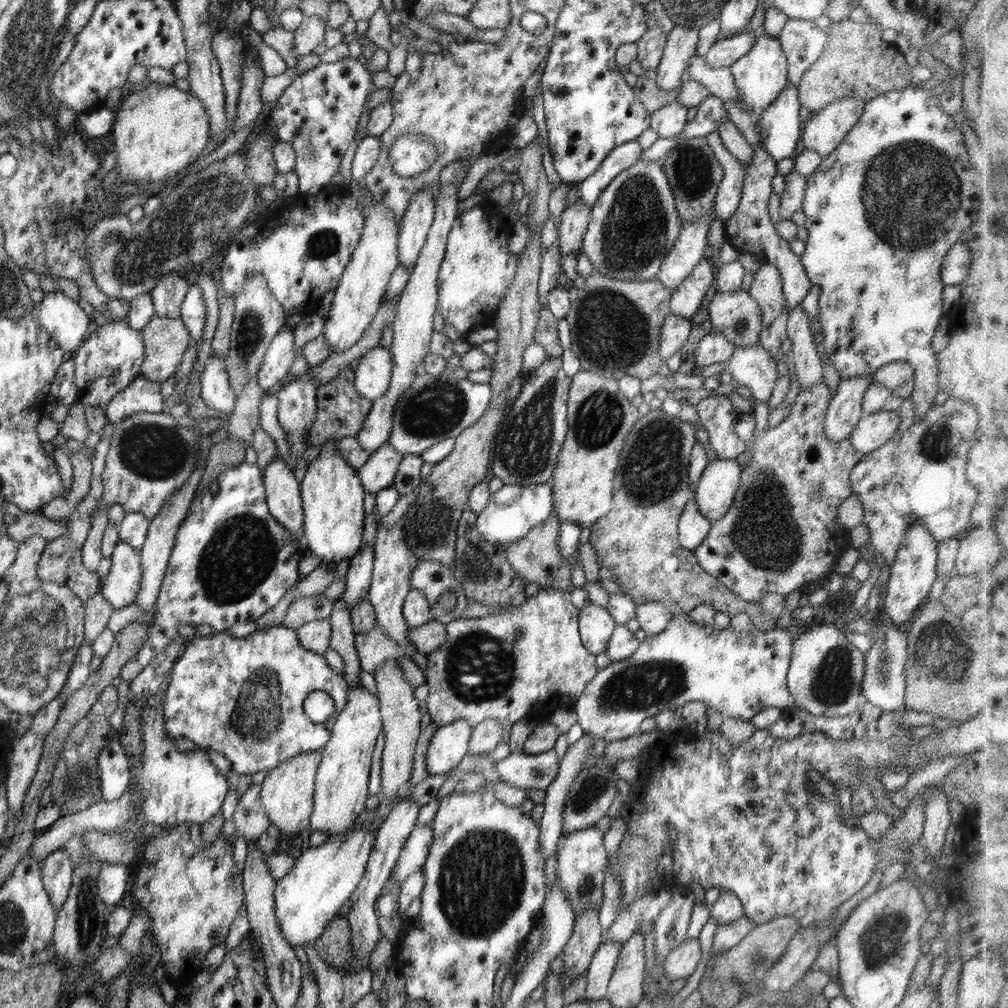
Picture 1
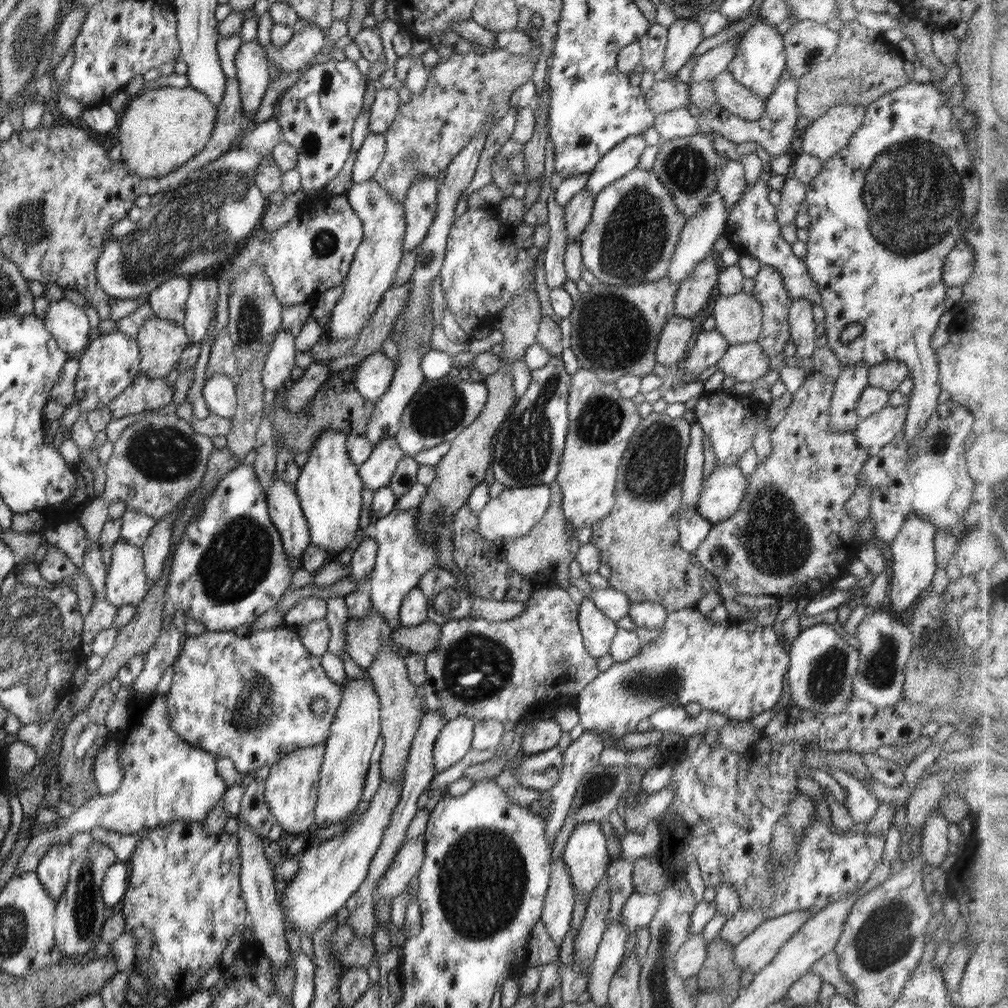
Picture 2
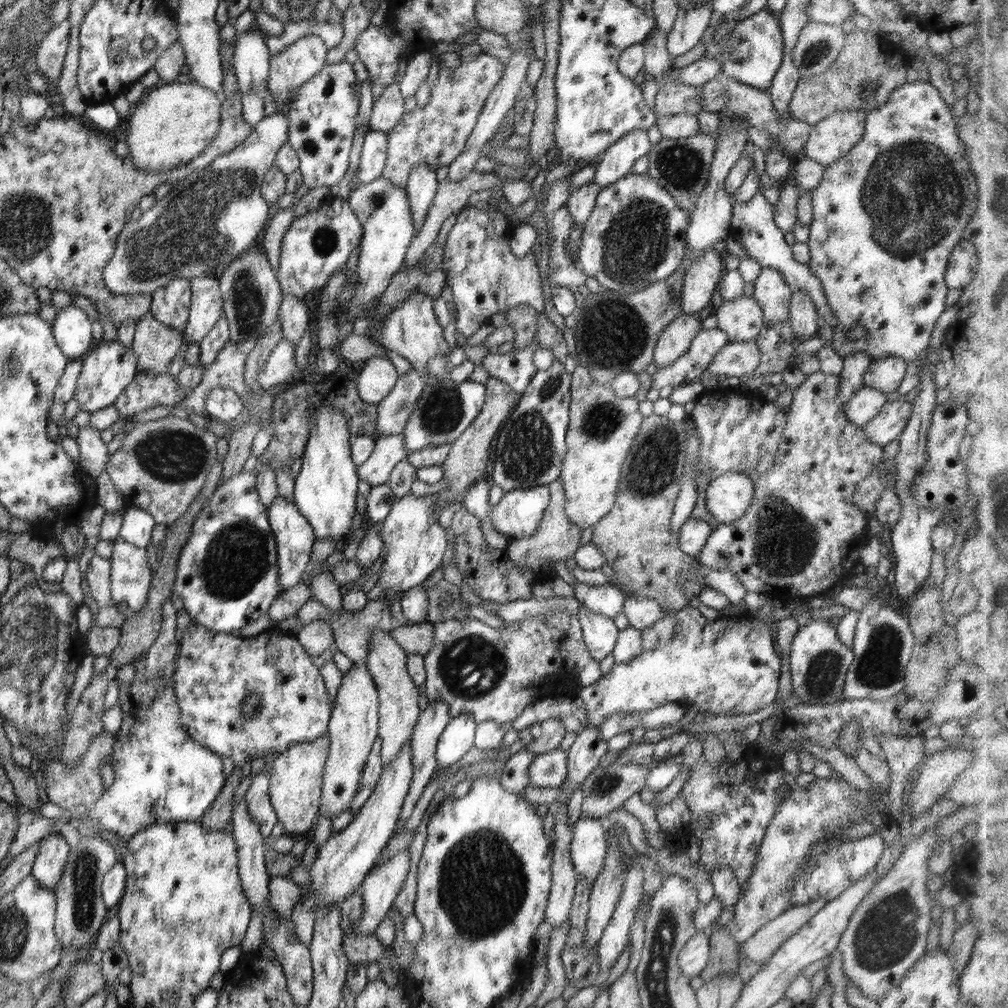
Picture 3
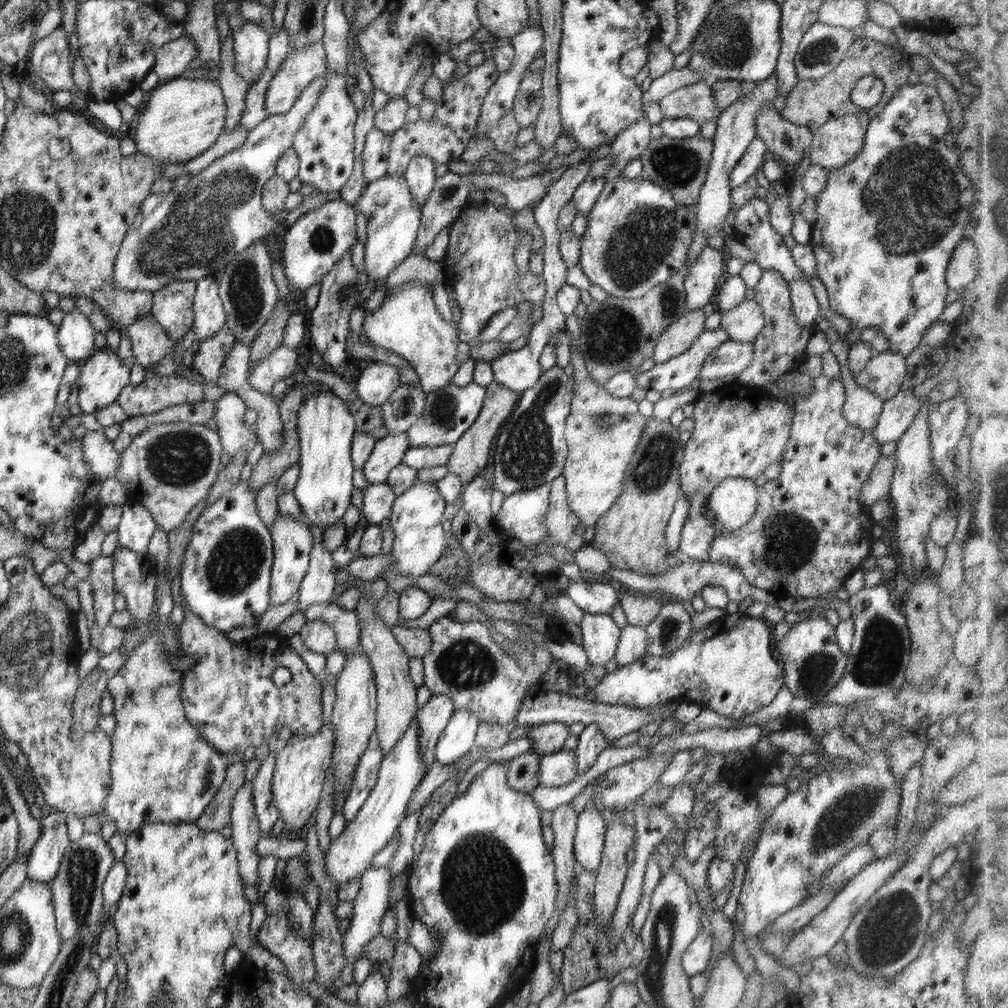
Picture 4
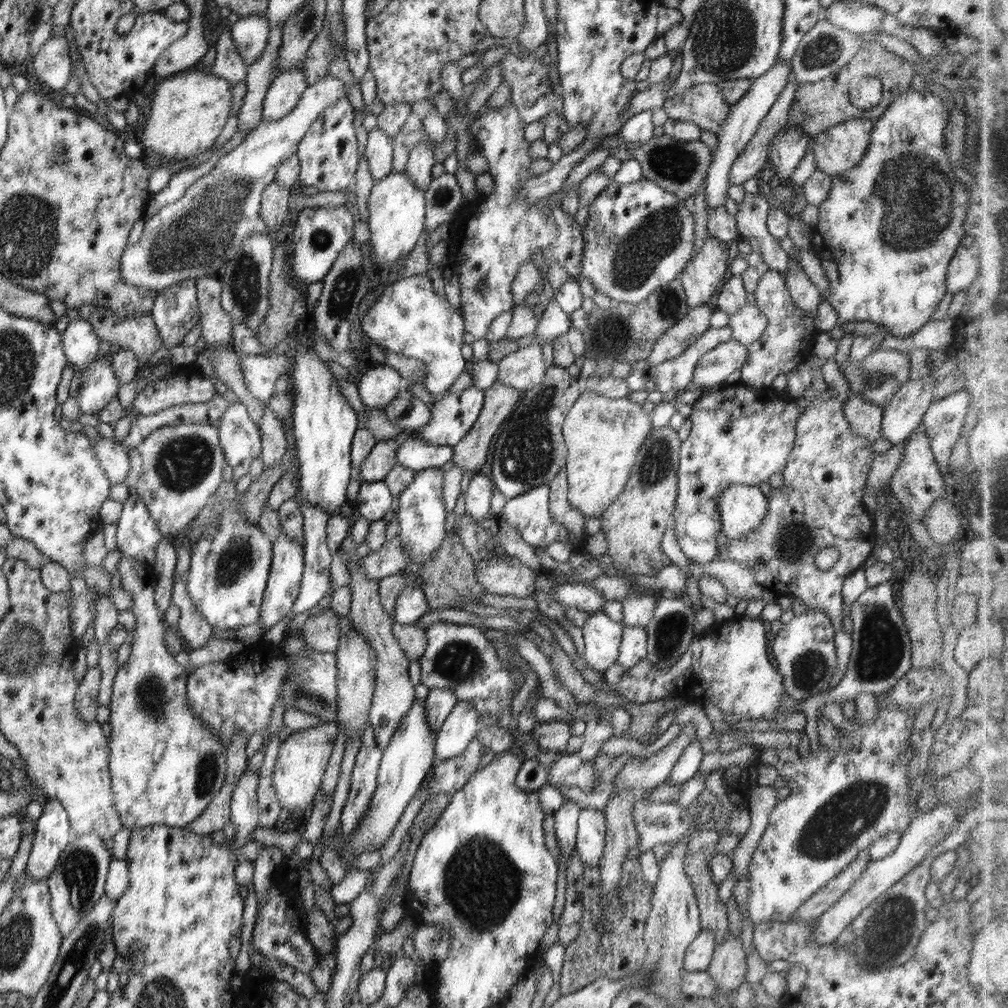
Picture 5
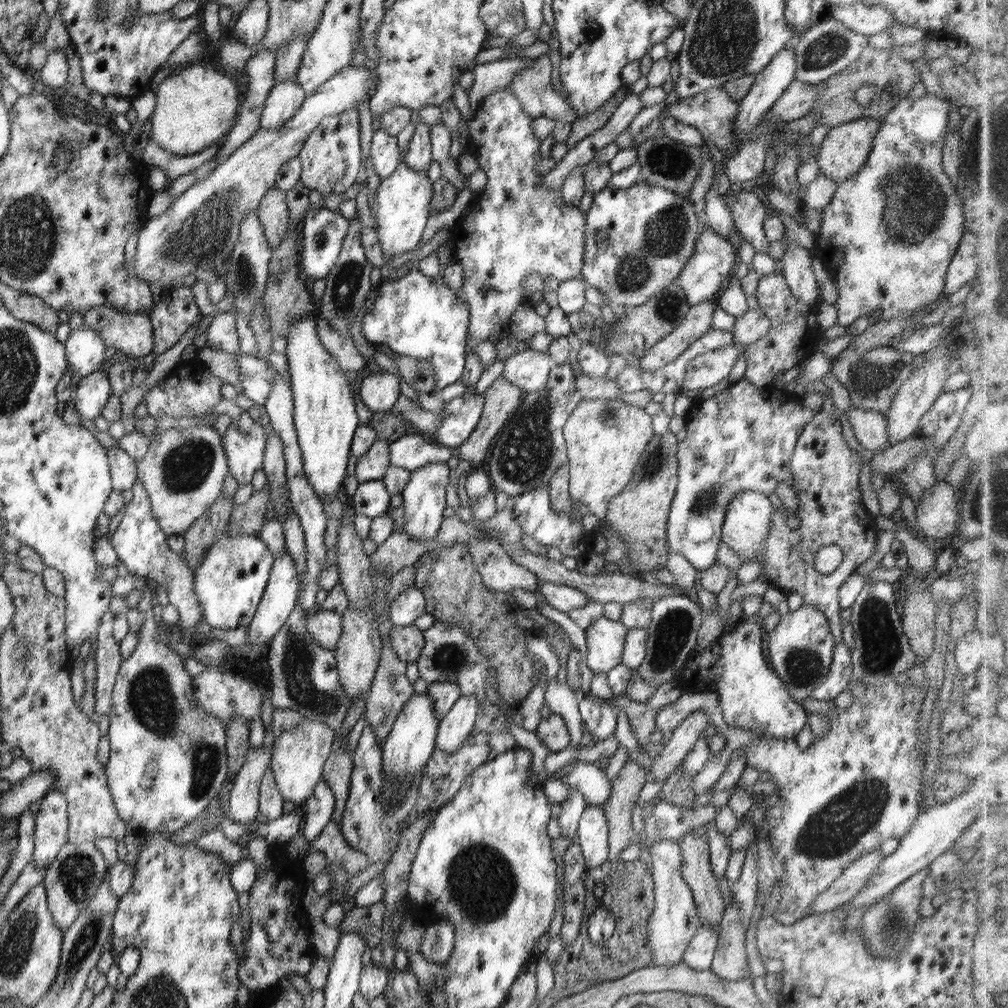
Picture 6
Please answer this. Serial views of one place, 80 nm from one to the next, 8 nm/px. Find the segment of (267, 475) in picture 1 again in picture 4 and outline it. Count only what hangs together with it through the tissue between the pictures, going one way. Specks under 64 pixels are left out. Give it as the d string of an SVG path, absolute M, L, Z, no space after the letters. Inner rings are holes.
M281 512L275 517L276 520L269 529L273 541L269 606L284 604L299 591L309 567L309 555L312 552L312 546L314 546L314 535L310 534L306 521L297 520L293 516L283 516Z

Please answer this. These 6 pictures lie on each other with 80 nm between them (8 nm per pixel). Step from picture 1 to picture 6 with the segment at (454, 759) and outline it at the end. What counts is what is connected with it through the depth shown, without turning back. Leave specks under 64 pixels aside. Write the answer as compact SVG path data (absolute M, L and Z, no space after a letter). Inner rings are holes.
M474 695L459 696L450 712L439 722L435 746L444 752L454 752L475 728L479 700Z

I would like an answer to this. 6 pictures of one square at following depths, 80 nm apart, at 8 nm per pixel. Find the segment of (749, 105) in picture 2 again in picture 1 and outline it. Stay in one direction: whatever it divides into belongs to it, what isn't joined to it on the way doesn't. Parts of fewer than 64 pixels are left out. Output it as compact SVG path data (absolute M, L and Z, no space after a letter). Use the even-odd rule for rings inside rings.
M697 56L690 59L688 63L688 72L693 81L699 82L706 87L712 95L720 100L733 100L736 106L744 105L739 99L739 90L735 85L735 78L732 76L729 68L712 69L706 65L705 56Z

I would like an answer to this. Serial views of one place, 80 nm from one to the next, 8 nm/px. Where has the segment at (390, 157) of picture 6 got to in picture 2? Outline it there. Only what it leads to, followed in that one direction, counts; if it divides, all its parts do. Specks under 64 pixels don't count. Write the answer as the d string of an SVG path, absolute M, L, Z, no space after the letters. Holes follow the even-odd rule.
M370 133L363 140L356 152L352 180L356 184L372 180L374 173L381 165L385 153L386 139L384 135Z

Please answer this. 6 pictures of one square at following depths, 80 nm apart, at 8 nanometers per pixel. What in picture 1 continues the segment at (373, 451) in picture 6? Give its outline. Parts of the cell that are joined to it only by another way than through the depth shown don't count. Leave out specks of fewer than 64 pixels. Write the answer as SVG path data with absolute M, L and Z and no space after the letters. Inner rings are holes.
M390 444L380 446L376 453L369 455L368 462L357 470L358 478L366 493L377 493L393 487L403 455L398 454Z

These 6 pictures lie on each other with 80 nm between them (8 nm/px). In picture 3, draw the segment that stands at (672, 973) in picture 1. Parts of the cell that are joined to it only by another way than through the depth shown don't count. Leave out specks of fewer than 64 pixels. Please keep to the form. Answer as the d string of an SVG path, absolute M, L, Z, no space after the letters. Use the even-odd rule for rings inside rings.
M699 931L688 940L686 946L678 954L678 967L686 976L698 976L706 967L710 953L709 937L709 931Z

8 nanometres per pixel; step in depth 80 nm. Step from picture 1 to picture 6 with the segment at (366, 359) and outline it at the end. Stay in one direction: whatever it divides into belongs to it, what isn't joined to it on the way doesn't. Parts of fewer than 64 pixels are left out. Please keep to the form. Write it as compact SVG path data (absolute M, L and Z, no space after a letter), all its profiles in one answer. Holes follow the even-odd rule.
M375 368L372 375L362 379L360 398L372 413L388 412L394 409L394 402L400 397L398 377Z

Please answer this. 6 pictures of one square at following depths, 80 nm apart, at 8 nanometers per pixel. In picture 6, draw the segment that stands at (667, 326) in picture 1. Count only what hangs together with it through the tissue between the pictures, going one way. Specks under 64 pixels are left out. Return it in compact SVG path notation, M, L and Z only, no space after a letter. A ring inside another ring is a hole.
M714 300L691 306L679 326L639 357L638 367L654 372L676 360L695 340L711 329L716 307Z

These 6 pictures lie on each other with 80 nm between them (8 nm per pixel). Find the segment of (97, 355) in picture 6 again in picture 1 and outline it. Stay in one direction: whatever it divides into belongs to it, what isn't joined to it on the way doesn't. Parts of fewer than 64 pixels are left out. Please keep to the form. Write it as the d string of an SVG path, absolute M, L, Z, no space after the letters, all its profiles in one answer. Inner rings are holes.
M59 289L46 293L40 304L31 308L26 316L32 316L51 333L67 355L76 352L89 334L90 317L77 301Z

